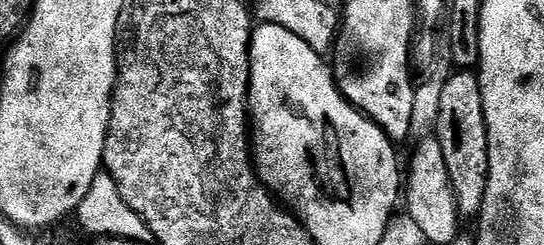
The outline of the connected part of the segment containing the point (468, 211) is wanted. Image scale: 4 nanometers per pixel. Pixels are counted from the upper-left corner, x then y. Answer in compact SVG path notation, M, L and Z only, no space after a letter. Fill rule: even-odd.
M457 70L447 78L443 94L439 94L435 139L441 144L443 158L447 162L447 174L451 178L451 186L457 199L457 211L465 218L476 217L483 206L489 177L487 122L483 114L481 81L476 71Z

